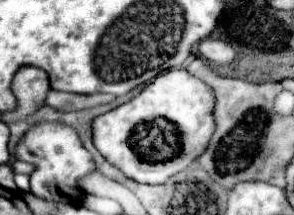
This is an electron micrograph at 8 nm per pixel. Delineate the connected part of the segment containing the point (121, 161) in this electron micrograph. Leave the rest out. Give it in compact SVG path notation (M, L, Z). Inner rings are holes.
M168 69L158 73L158 77L152 83L148 83L134 99L118 105L116 109L104 115L98 115L92 121L94 147L126 177L148 185L166 183L168 177L186 169L196 157L200 157L206 151L208 141L214 133L212 111L214 95L206 83L186 73L186 69ZM154 117L166 117L166 121L174 121L178 145L168 149L154 147L152 143L154 137L152 135L148 137Z

